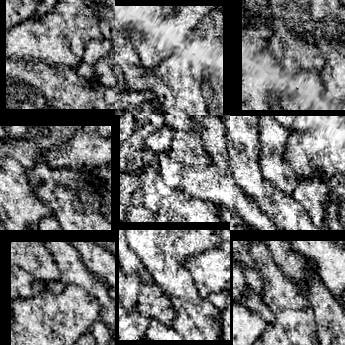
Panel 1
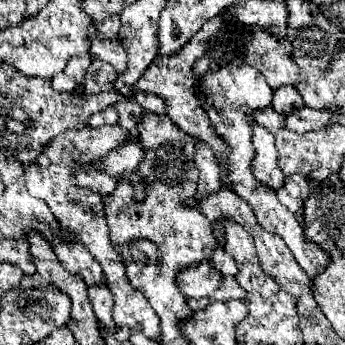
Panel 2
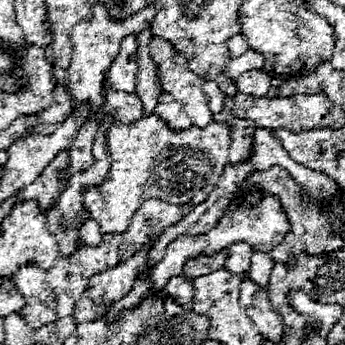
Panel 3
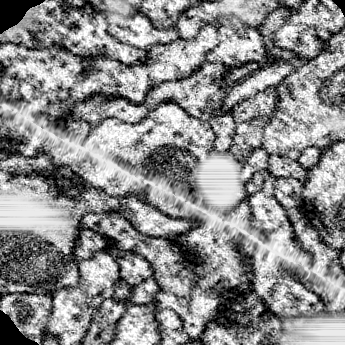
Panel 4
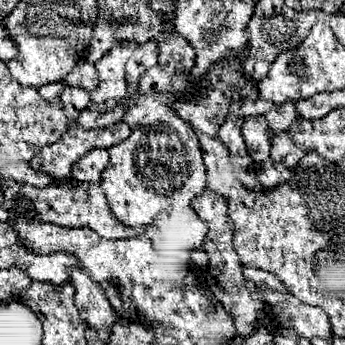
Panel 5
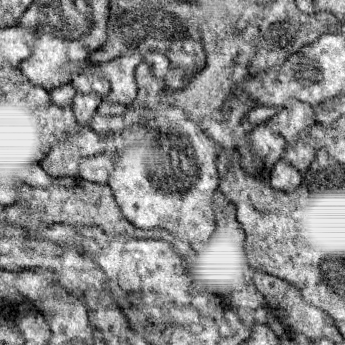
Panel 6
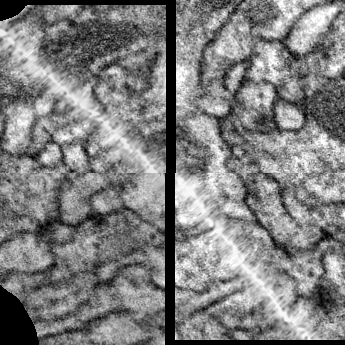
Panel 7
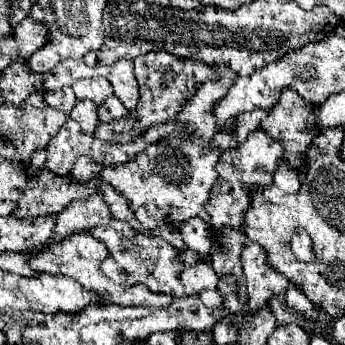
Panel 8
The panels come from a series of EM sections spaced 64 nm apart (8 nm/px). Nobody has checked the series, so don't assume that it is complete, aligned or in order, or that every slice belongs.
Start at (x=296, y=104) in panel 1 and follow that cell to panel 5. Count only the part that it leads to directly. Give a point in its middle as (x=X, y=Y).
(x=256, y=133)

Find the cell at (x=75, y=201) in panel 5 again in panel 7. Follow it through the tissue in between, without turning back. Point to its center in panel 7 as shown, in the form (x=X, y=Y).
(x=90, y=240)

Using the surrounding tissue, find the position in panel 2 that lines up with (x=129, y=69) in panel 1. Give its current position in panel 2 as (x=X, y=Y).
(x=122, y=66)

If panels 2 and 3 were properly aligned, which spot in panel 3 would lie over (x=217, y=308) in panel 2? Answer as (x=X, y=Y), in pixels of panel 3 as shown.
(x=48, y=242)

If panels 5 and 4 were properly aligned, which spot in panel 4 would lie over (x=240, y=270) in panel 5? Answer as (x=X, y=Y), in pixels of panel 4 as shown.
(x=52, y=150)

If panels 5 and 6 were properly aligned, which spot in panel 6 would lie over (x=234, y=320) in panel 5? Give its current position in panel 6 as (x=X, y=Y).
(x=242, y=324)

